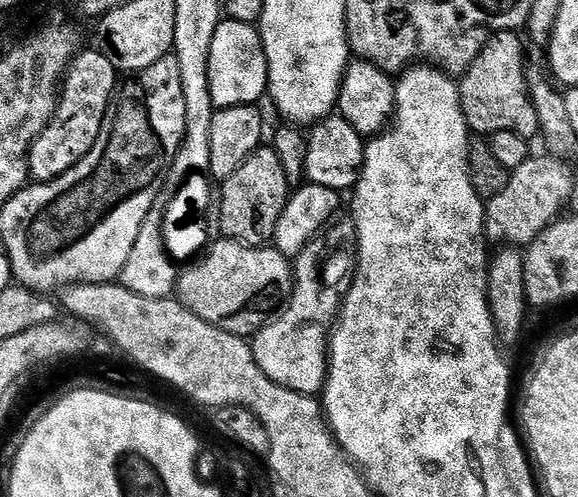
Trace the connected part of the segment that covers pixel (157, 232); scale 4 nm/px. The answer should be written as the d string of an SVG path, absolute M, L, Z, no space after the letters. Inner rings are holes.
M182 144L172 159L172 166L168 167L165 174L162 191L150 207L149 214L146 215L145 222L142 223L141 230L138 231L137 239L133 242L133 248L129 252L125 266L119 277L123 287L139 293L143 297L153 297L155 299L168 299L176 289L178 283L178 269L171 256L165 249L163 238L163 218L180 186L183 185L189 174L194 173L200 166L207 164L209 160L209 146L195 146L195 144Z

